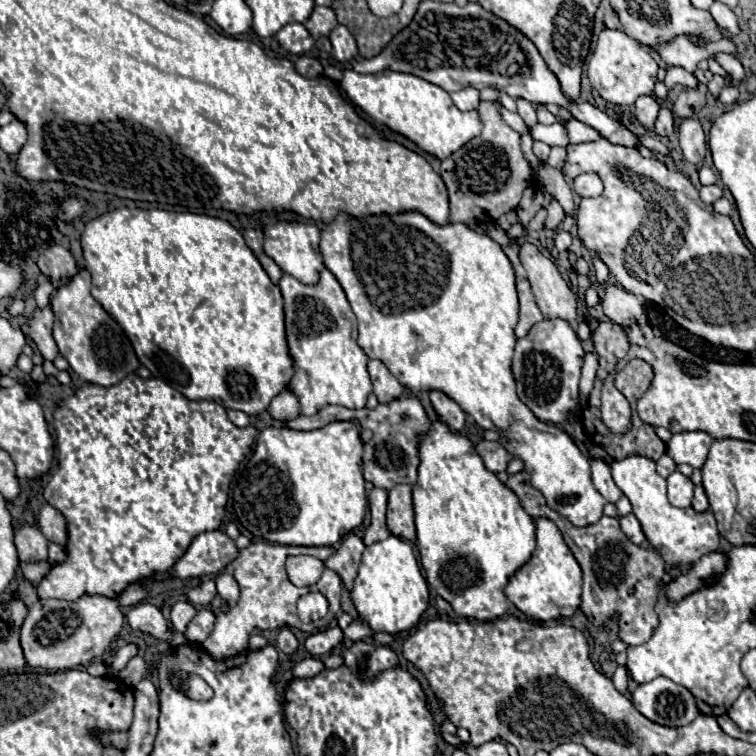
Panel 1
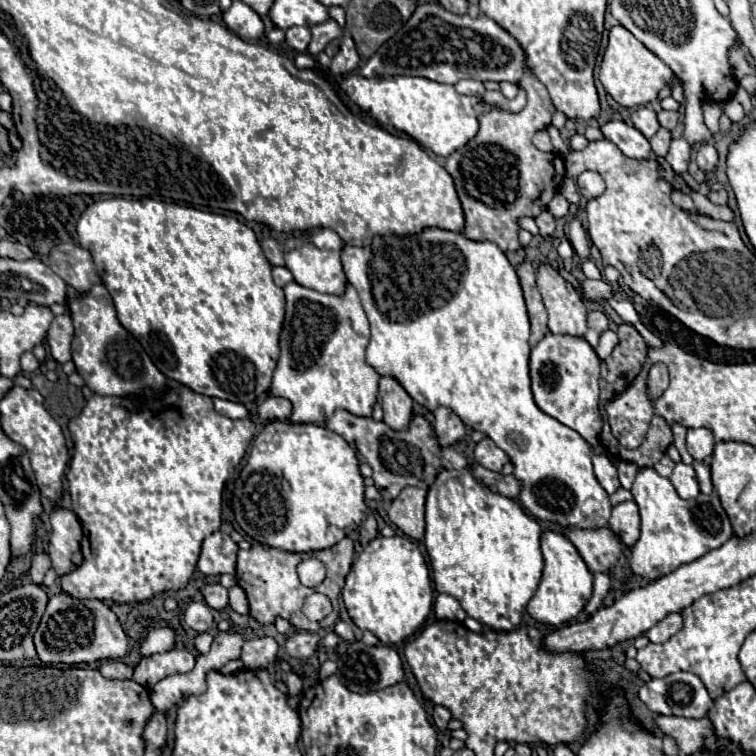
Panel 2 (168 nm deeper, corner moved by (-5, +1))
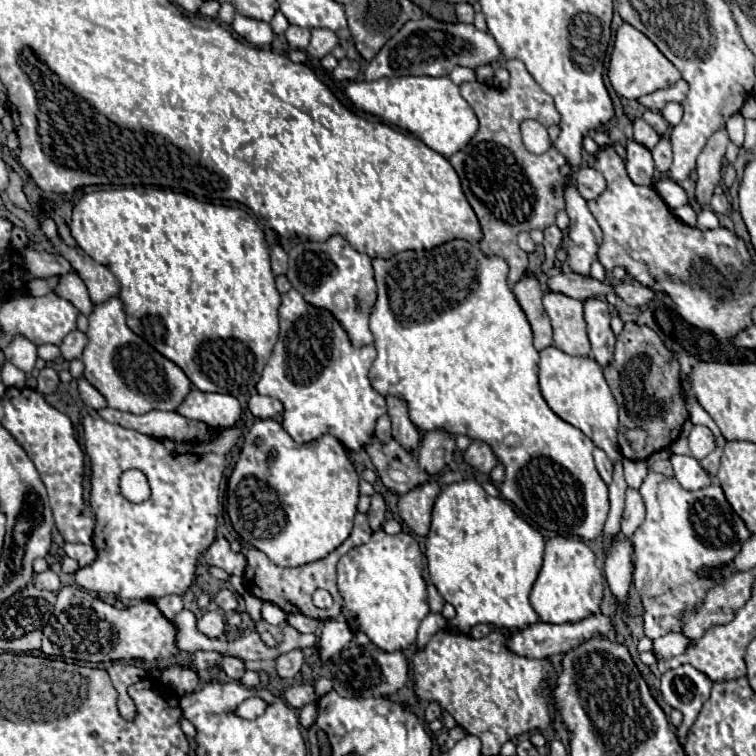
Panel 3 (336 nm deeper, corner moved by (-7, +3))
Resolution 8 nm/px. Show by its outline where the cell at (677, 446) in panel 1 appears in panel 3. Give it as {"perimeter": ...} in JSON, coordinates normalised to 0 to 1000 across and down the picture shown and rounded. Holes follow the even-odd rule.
{"perimeter":[[[919,563],[911,574],[911,593],[922,608],[930,608],[938,598],[946,595],[946,577],[935,563]]]}

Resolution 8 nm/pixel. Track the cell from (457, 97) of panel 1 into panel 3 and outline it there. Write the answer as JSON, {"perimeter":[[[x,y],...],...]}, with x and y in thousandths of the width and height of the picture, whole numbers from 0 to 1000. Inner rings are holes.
{"perimeter":[[[602,87],[594,98],[594,103],[602,108],[602,111],[610,111],[610,108],[623,108],[628,106],[628,95],[623,90],[615,90],[615,87]]]}

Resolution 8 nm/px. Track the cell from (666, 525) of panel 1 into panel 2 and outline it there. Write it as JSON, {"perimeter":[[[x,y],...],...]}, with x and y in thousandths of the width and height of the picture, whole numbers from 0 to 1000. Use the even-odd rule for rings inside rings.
{"perimeter":[[[848,619],[843,624],[835,653],[848,680],[848,712],[840,722],[835,722],[835,754],[840,762],[858,767],[880,762],[888,754],[896,754],[898,749],[956,722],[970,709],[964,685],[954,672],[948,653],[903,661],[885,632],[872,630],[866,619]]]}

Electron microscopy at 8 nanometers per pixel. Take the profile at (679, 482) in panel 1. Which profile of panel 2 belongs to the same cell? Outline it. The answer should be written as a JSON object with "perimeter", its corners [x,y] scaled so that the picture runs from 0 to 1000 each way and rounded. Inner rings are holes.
{"perimeter":[[[898,611],[890,622],[890,627],[885,630],[888,640],[893,643],[896,653],[901,659],[922,659],[925,656],[925,638],[922,638],[922,630],[919,630],[919,622],[917,616],[909,616],[903,611]]]}

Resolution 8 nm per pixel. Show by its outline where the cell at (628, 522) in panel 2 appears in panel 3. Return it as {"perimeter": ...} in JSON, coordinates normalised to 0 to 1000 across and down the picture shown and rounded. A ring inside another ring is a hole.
{"perimeter":[[[829,646],[829,659],[827,659],[827,677],[824,677],[824,688],[821,688],[821,704],[824,709],[835,709],[845,693],[851,693],[853,688],[853,667],[848,661],[848,653],[837,646]]]}

